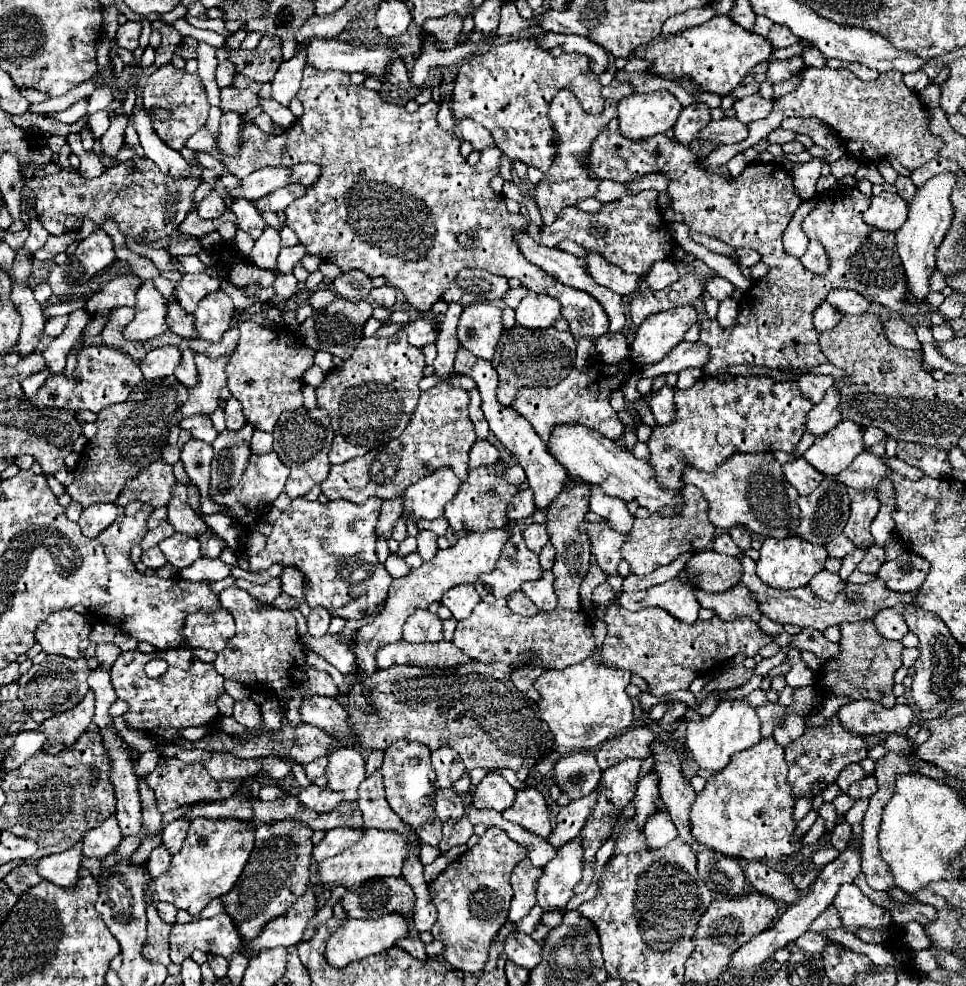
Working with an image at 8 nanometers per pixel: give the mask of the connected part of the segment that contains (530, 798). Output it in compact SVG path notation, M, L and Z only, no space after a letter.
M526 789L526 791L516 791L516 801L510 809L502 813L506 821L518 823L530 833L538 837L548 837L552 831L550 823L550 807L544 799L544 795L536 789Z

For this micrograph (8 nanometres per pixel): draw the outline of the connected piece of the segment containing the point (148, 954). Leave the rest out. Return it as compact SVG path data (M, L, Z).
M148 891L148 941L144 945L142 955L150 961L158 961L162 965L170 965L168 957L168 937L170 937L170 927L166 925L158 913L156 913L156 903L152 901L152 893Z

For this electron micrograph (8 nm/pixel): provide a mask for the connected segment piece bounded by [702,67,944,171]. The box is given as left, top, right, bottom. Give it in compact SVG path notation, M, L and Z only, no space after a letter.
M804 67L800 85L794 93L784 95L774 101L774 109L768 119L748 123L749 136L738 145L720 147L716 153L708 155L702 161L704 169L718 169L726 161L730 161L736 153L754 147L758 141L766 139L770 131L780 127L784 117L816 117L830 125L846 143L848 153L860 163L876 163L884 157L898 159L908 169L918 169L930 159L938 155L944 147L942 137L932 135L928 129L930 115L928 109L920 103L918 95L914 95L902 81L902 73L890 71L882 73L876 81L860 81L848 69L816 69Z

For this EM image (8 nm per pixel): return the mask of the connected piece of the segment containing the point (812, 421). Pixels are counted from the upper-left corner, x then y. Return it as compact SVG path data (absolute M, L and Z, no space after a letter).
M830 387L826 391L826 397L812 407L806 419L806 431L812 431L816 437L824 435L828 429L832 429L838 421L842 421L840 409L838 409L838 389Z

